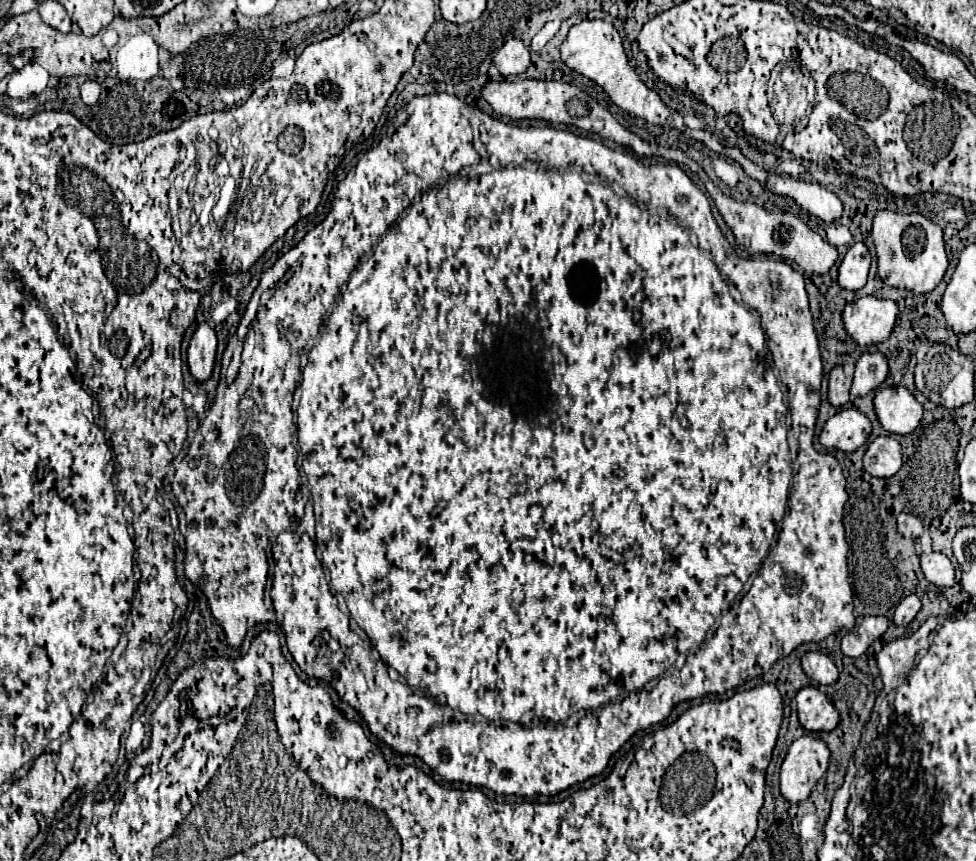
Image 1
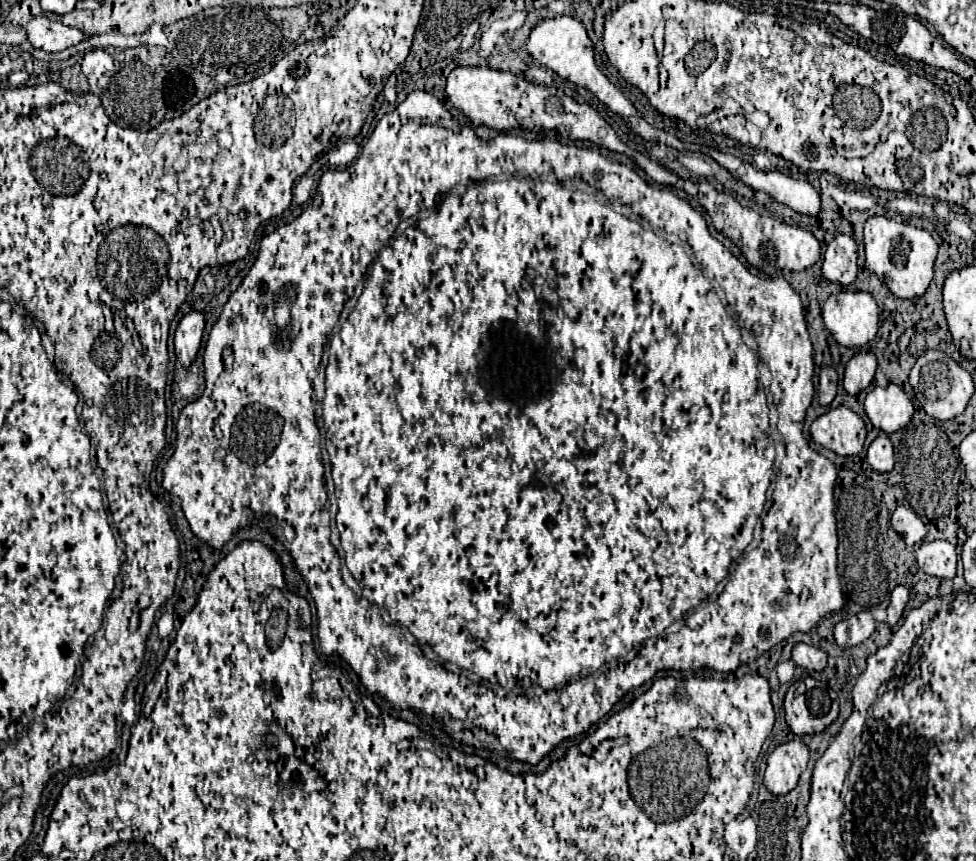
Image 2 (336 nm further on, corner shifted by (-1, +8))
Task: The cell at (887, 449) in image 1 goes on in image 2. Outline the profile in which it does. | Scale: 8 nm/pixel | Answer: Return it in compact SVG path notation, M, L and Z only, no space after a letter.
M886 434L878 436L868 446L868 464L878 472L890 472L894 468L894 450L892 450L892 442Z

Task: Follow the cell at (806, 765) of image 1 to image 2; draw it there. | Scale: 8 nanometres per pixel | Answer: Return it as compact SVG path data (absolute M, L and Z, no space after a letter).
M790 740L774 748L768 756L764 786L774 794L782 796L796 788L800 774L808 766L810 750L802 740Z

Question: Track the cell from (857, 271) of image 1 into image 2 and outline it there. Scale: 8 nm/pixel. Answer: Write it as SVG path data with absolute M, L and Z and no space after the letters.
M838 234L828 244L828 256L824 254L822 276L830 282L850 286L858 274L858 244L848 234Z

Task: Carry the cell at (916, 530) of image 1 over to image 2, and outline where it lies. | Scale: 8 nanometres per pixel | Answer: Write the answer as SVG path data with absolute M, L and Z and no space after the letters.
M898 506L890 518L892 528L904 538L908 546L914 546L916 542L922 542L926 536L926 526L924 522L916 516L916 512L908 506Z

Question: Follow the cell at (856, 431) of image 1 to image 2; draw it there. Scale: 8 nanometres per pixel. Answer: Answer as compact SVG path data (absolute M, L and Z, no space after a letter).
M838 406L812 422L810 434L816 444L834 450L840 456L854 456L866 440L864 420L846 406Z

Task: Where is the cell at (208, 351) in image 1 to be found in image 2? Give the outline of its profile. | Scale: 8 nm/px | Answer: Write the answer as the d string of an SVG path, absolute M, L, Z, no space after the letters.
M190 312L182 318L182 322L176 328L174 334L174 346L176 346L176 360L188 368L200 350L204 334L204 316L200 312Z

